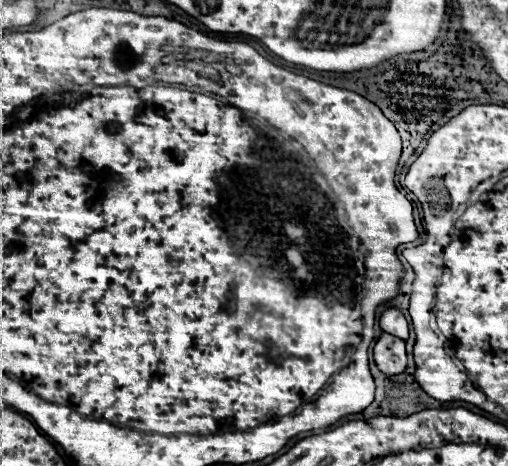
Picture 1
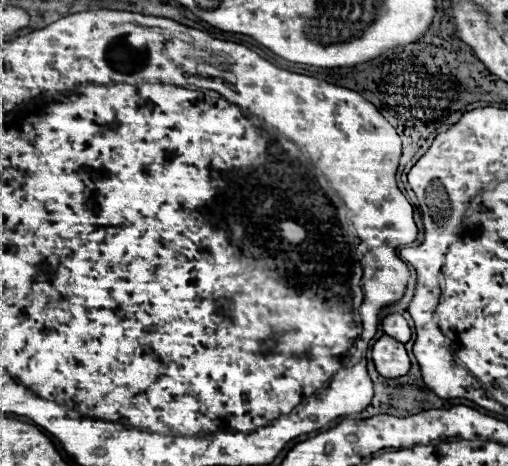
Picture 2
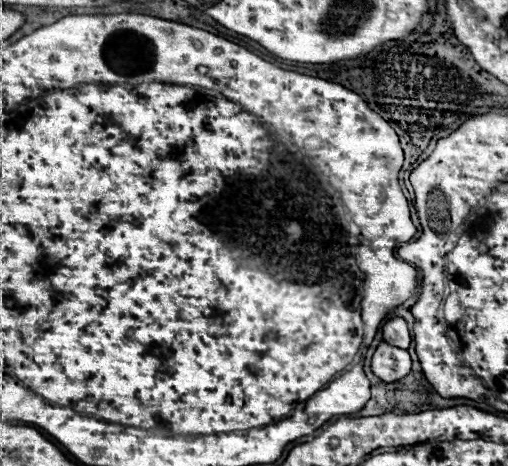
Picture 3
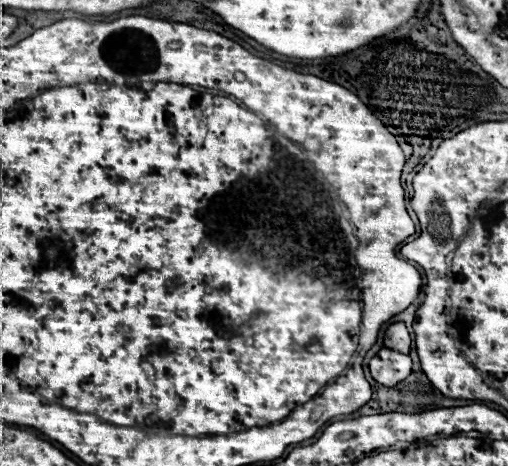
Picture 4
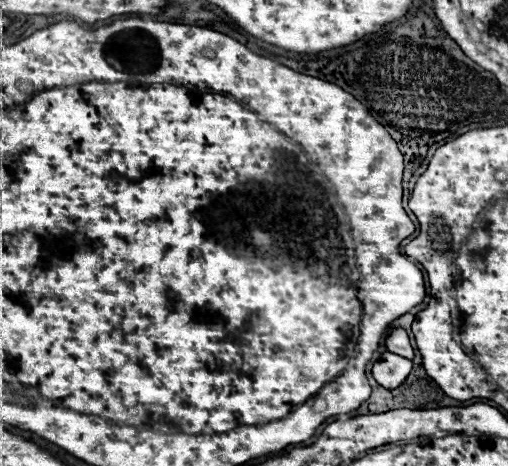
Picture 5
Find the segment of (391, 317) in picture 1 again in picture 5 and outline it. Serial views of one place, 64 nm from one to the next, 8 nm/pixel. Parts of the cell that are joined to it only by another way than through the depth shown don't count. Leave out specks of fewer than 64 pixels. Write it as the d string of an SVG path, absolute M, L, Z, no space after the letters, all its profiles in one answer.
M394 328L390 332L390 336L386 338L386 348L402 358L408 358L412 360L414 358L414 352L412 352L412 346L410 346L410 340L408 340L408 334L402 330L402 328Z

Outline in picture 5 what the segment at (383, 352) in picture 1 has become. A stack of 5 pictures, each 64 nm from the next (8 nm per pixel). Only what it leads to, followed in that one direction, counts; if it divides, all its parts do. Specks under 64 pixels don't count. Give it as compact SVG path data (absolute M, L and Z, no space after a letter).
M384 352L380 356L380 360L372 366L372 376L382 388L394 390L408 378L410 370L412 370L410 360L398 356L398 354L392 354L392 352Z

